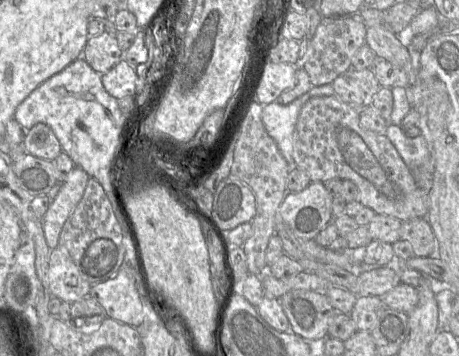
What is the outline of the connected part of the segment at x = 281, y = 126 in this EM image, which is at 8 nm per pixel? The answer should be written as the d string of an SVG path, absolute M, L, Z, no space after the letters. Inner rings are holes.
M324 84L321 86L313 86L307 93L295 99L289 104L283 105L283 104L279 104L278 102L272 102L270 104L263 106L263 111L262 111L263 125L269 136L276 142L283 157L290 165L290 170L291 167L297 167L294 165L294 160L293 160L293 143L294 143L294 131L302 107L311 98L322 97L322 96L334 96L334 95L335 95L335 90L332 84Z

